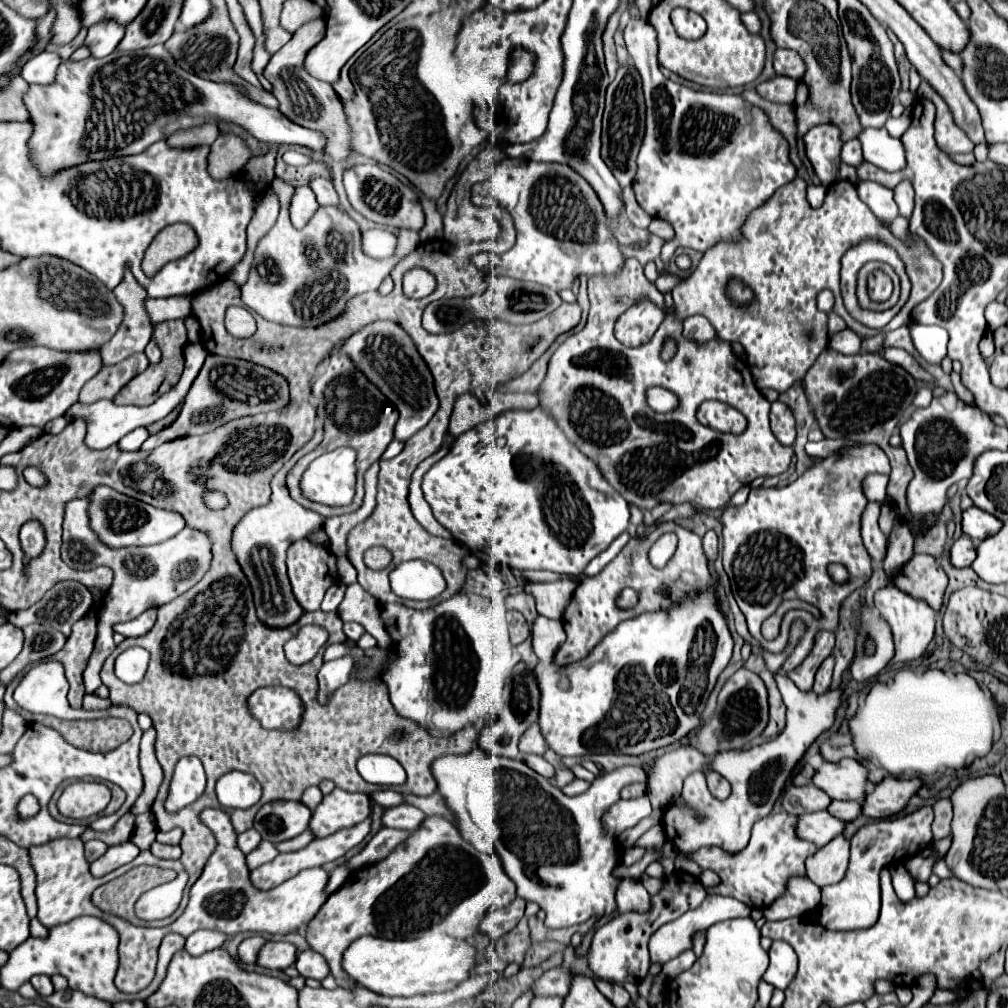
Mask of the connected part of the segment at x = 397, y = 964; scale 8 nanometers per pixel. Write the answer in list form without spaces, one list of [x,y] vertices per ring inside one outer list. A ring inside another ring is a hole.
[[[446,934],[424,936],[416,940],[386,940],[376,936],[360,936],[356,938],[342,954],[342,968],[344,972],[356,980],[356,984],[382,994],[382,996],[416,996],[428,992],[446,992],[458,986],[462,980],[470,978],[470,970],[474,968],[476,950],[466,940],[456,940]]]

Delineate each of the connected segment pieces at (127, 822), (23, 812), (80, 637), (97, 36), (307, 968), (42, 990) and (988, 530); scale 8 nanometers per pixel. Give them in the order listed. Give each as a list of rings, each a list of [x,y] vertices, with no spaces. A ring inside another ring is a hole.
[[[131,812],[124,814],[124,818],[118,820],[118,824],[108,830],[108,832],[94,832],[94,830],[86,830],[86,834],[82,836],[84,842],[88,842],[88,838],[96,838],[96,840],[102,840],[104,844],[108,846],[114,846],[114,844],[122,844],[126,842],[128,838],[131,838],[134,827],[135,816]]]
[[[32,794],[24,796],[24,798],[16,804],[16,812],[18,812],[18,816],[20,816],[22,820],[36,816],[38,810],[40,810],[40,804],[38,804],[38,800],[36,800]]]
[[[90,612],[72,626],[72,634],[66,638],[64,648],[52,656],[66,668],[66,676],[70,682],[68,702],[72,708],[82,706],[82,696],[84,696],[82,672],[92,654],[94,638],[96,638],[96,616]]]
[[[102,20],[88,28],[88,36],[84,44],[94,58],[104,58],[112,50],[116,50],[122,36],[124,36],[122,24],[118,24],[116,20]]]
[[[304,950],[304,952],[296,954],[294,966],[298,968],[300,976],[306,976],[306,978],[322,980],[330,974],[330,968],[328,968],[326,960],[318,952],[312,952],[312,950]]]
[[[32,976],[30,982],[32,982],[32,986],[36,988],[36,992],[38,992],[40,996],[50,996],[50,994],[54,992],[52,982],[50,982],[48,976]]]
[[[972,506],[962,512],[962,532],[972,540],[984,540],[996,534],[1002,528],[1002,522],[996,520],[992,514]]]

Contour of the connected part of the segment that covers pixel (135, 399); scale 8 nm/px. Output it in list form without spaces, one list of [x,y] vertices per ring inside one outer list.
[[[166,320],[156,324],[154,328],[154,340],[158,344],[158,348],[162,350],[162,358],[158,364],[150,364],[142,374],[138,374],[136,378],[132,378],[116,396],[114,402],[116,404],[130,404],[130,406],[150,406],[158,400],[158,396],[170,388],[174,388],[174,384],[178,382],[182,370],[184,370],[184,356],[182,356],[182,346],[188,340],[187,330],[182,320]]]

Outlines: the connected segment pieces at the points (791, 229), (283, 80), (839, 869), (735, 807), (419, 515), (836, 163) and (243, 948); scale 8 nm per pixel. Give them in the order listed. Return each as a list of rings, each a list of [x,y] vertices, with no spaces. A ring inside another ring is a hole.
[[[802,178],[792,180],[790,184],[786,184],[784,188],[778,188],[776,194],[772,196],[772,200],[768,200],[768,204],[764,204],[764,208],[756,208],[756,212],[752,212],[752,216],[744,222],[742,226],[742,240],[740,244],[716,244],[714,248],[710,248],[704,258],[700,260],[698,268],[692,272],[692,276],[680,284],[676,284],[672,288],[672,298],[674,298],[674,306],[676,306],[676,314],[680,316],[680,320],[694,316],[694,314],[702,314],[710,320],[710,324],[716,328],[718,332],[718,340],[724,342],[740,342],[748,354],[748,366],[750,372],[754,376],[756,388],[764,390],[764,388],[774,388],[778,392],[788,390],[796,380],[804,378],[804,372],[812,366],[812,362],[820,356],[822,350],[826,350],[828,344],[828,332],[826,332],[826,312],[820,312],[816,308],[816,294],[824,288],[834,292],[834,312],[838,316],[842,316],[844,320],[848,320],[848,326],[860,334],[860,336],[872,336],[878,334],[882,330],[890,332],[896,330],[900,326],[904,326],[908,322],[908,308],[912,308],[912,304],[918,304],[920,300],[926,300],[936,286],[942,282],[942,264],[934,258],[932,250],[928,248],[928,244],[924,242],[924,238],[911,233],[911,242],[905,243],[899,240],[890,232],[888,226],[884,226],[876,214],[858,198],[856,186],[848,180],[840,180],[836,182],[835,187],[828,189],[827,198],[820,208],[812,208],[806,200],[806,182]],[[862,238],[882,238],[886,242],[890,242],[900,258],[906,264],[910,282],[912,282],[912,294],[908,300],[908,306],[904,306],[900,310],[900,314],[886,324],[882,330],[874,330],[864,326],[862,322],[854,320],[848,310],[844,308],[842,296],[840,296],[840,258],[842,254],[852,248],[854,244],[858,244]],[[730,276],[738,276],[742,278],[748,286],[752,286],[752,290],[756,292],[756,300],[746,306],[746,308],[734,308],[730,304],[730,300],[724,294],[726,282]]]
[[[314,20],[312,24],[304,24],[304,28],[296,30],[292,40],[286,46],[282,46],[266,64],[268,80],[274,84],[272,94],[280,102],[280,112],[296,120],[296,124],[324,132],[327,139],[326,155],[330,155],[336,162],[342,162],[342,168],[346,170],[352,166],[350,156],[354,148],[350,145],[351,138],[350,140],[346,138],[346,128],[350,128],[350,124],[344,113],[344,106],[330,84],[316,80],[308,76],[308,72],[304,72],[304,56],[314,44],[320,42],[320,36],[324,36],[324,20]]]
[[[836,836],[806,858],[806,876],[820,888],[838,884],[846,874],[848,858],[850,842],[844,836]]]
[[[776,674],[776,682],[782,700],[788,708],[786,728],[780,732],[780,736],[766,744],[752,746],[750,750],[732,750],[730,754],[720,752],[708,762],[708,768],[718,770],[730,782],[732,794],[726,800],[716,800],[708,792],[704,772],[692,772],[684,780],[684,790],[682,790],[682,798],[686,800],[686,806],[684,808],[668,806],[664,814],[664,832],[680,852],[692,852],[702,846],[718,846],[728,854],[736,854],[744,850],[750,840],[752,824],[772,812],[774,802],[782,794],[786,780],[792,778],[794,766],[798,766],[808,746],[834,724],[834,712],[840,706],[842,686],[826,694],[816,694],[812,690],[810,692],[798,690],[796,684],[786,674]]]
[[[443,447],[441,451],[438,451],[422,461],[412,474],[412,484],[410,484],[410,494],[408,494],[408,502],[410,502],[410,508],[412,508],[412,514],[414,518],[434,536],[440,536],[440,538],[452,538],[452,534],[436,522],[436,518],[432,516],[432,510],[428,506],[428,502],[424,500],[424,494],[422,494],[422,480],[424,474],[436,463],[442,459],[447,453],[449,448]]]
[[[820,124],[816,128],[812,128],[810,132],[804,134],[804,146],[806,146],[806,156],[816,172],[816,176],[820,178],[822,186],[830,186],[834,184],[840,176],[838,176],[838,168],[840,168],[840,132],[836,132],[836,128],[832,128],[832,124]]]
[[[250,936],[250,938],[246,938],[246,940],[242,940],[240,942],[240,946],[238,946],[238,954],[236,954],[236,958],[238,958],[238,962],[240,964],[254,964],[256,962],[256,954],[258,954],[258,950],[264,946],[264,938],[262,936]]]

